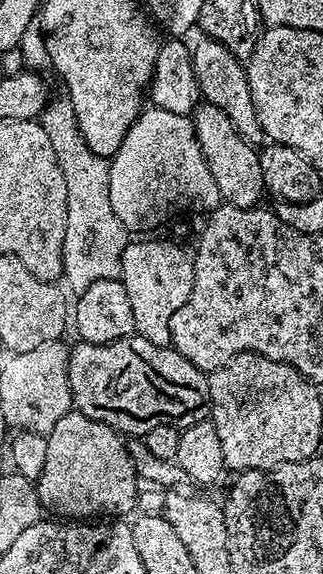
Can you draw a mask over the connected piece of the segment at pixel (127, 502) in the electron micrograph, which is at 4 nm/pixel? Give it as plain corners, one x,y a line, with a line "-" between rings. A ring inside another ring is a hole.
71,411
62,416
60,423
56,423
56,427
50,429
46,442
48,455
44,458
44,469
40,471
36,488
43,506
49,512
50,509
54,512
51,514
61,515
66,519
98,519
101,518
98,517
101,513
122,515
118,513
133,514
135,512
140,481
134,474
132,459
126,449
126,441
115,430
109,429
96,419
88,419
88,415

